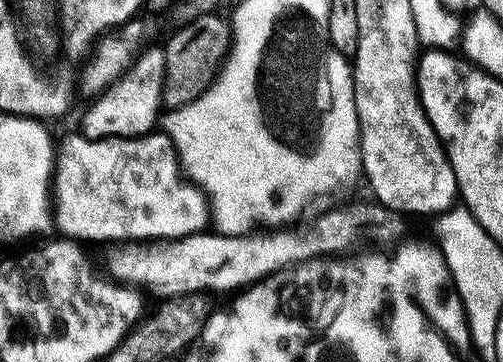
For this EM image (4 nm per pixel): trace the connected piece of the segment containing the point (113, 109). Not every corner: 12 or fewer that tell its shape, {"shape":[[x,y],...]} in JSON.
{"shape":[[143,49],[86,110],[85,138],[160,122],[165,49]]}

